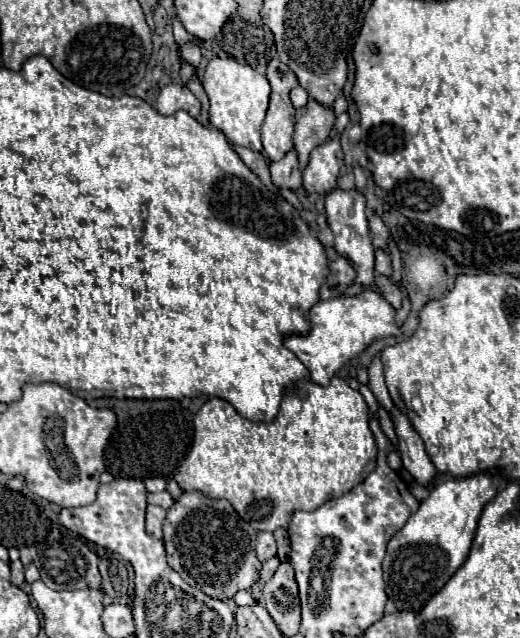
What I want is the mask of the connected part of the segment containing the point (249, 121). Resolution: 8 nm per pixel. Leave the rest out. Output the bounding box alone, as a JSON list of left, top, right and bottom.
[203,58,271,152]

